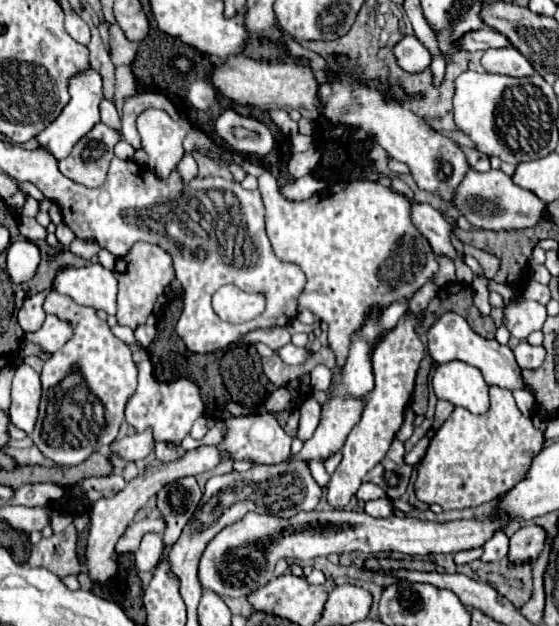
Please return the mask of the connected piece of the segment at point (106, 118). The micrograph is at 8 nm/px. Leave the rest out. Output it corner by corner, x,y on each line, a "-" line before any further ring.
101,100
99,104
99,112
101,112
101,122
109,128
115,128
115,130
121,130
121,118
117,114
117,108
111,100

